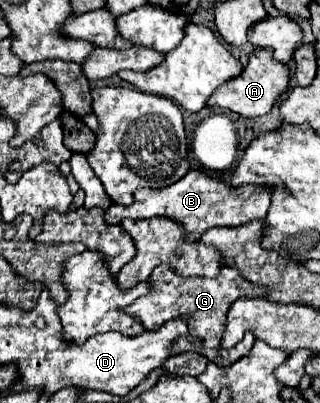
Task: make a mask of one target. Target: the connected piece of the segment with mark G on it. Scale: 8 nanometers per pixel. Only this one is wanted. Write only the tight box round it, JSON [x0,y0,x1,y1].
[124,264,264,366]

